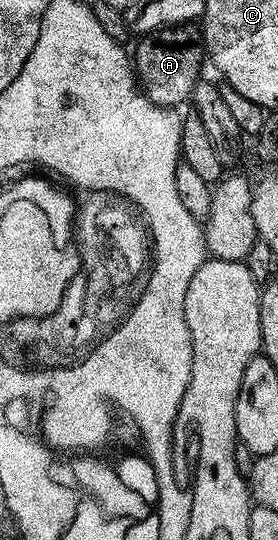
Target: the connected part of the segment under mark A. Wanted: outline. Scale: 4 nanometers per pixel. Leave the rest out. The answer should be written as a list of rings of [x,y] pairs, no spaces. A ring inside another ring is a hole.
[[[193,23],[177,24],[174,28],[161,28],[159,32],[148,32],[141,37],[142,40],[132,48],[132,67],[135,77],[146,97],[161,108],[174,108],[191,99],[194,87],[200,81],[202,60],[204,64],[204,48],[200,43],[200,32]]]

